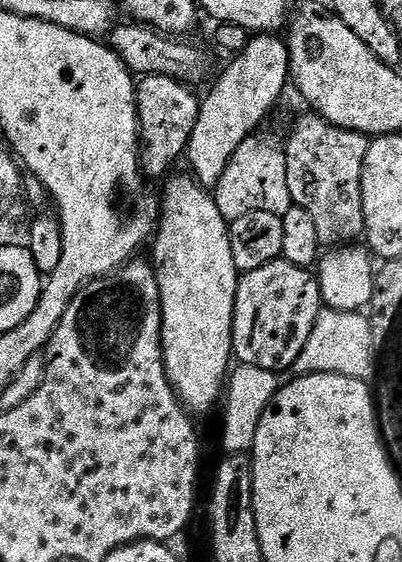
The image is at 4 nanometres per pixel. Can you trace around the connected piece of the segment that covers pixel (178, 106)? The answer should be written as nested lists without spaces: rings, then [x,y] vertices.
[[[146,74],[136,83],[136,88],[141,172],[149,180],[164,179],[170,173],[168,170],[172,168],[173,161],[189,149],[191,132],[195,132],[195,120],[199,120],[201,104],[198,95],[193,95],[196,93],[186,83],[171,76]]]

